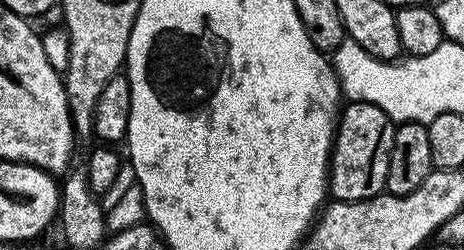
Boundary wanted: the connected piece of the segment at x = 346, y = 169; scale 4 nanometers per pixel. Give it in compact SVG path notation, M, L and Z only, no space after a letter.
M347 102L341 108L328 172L328 191L337 202L364 201L386 191L395 126L376 105Z

